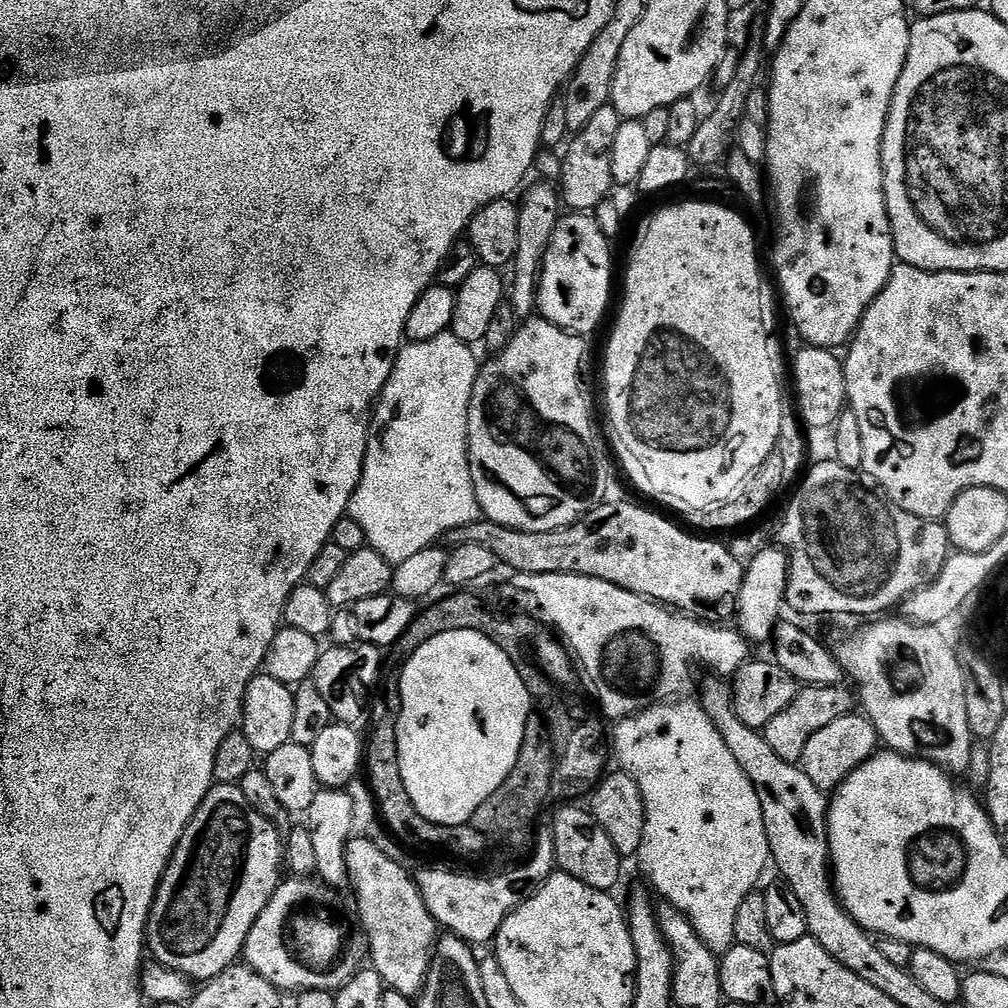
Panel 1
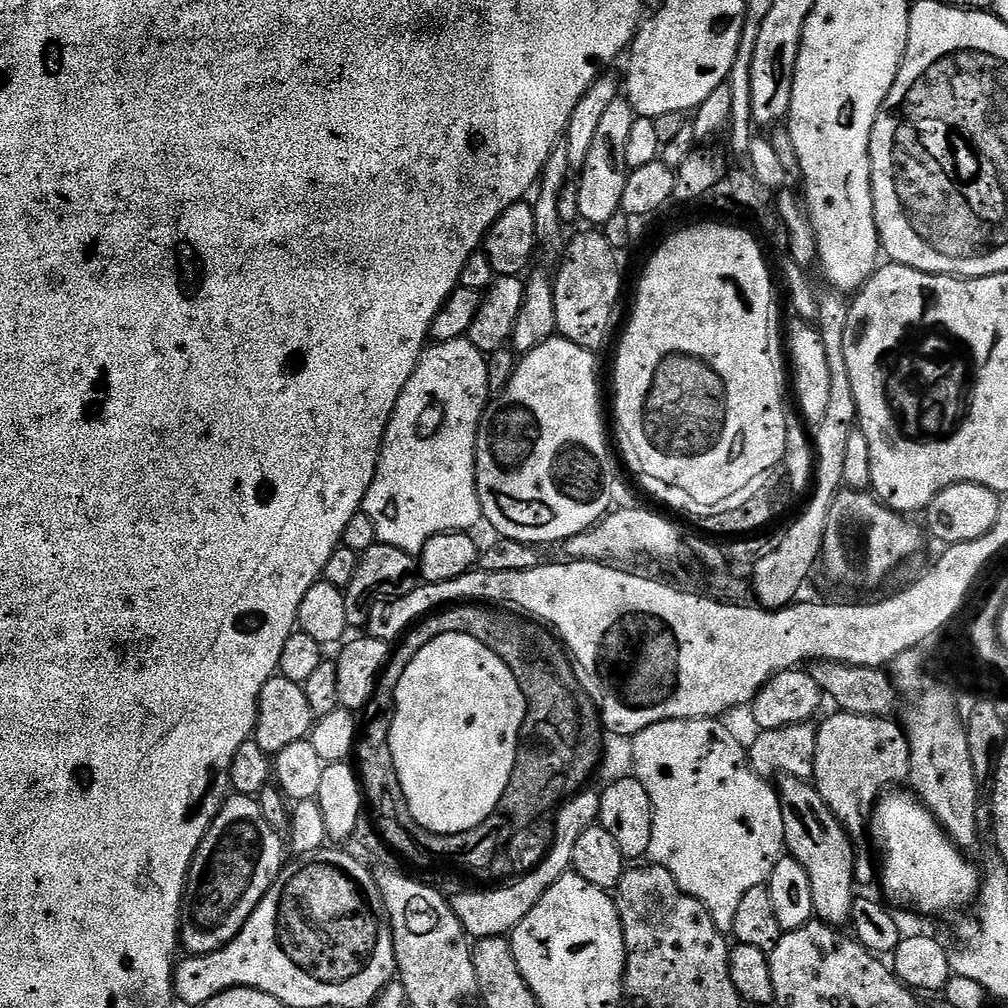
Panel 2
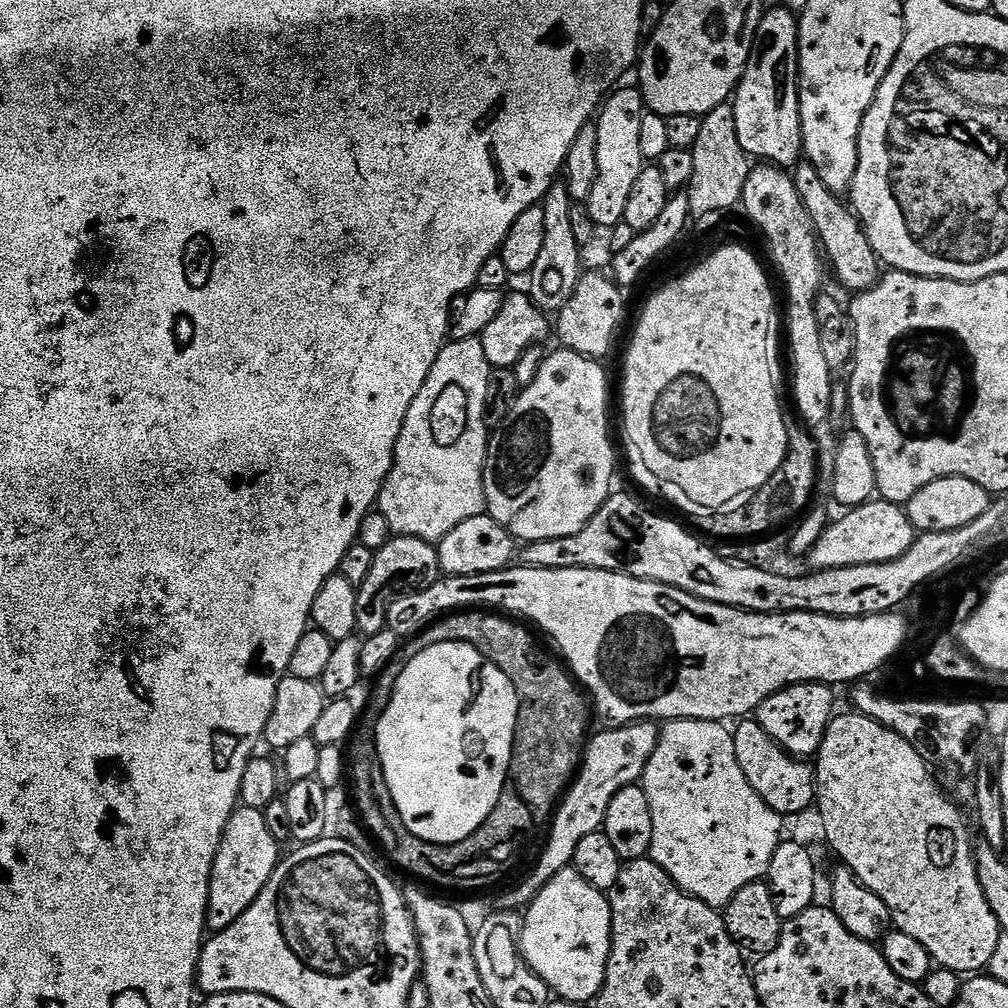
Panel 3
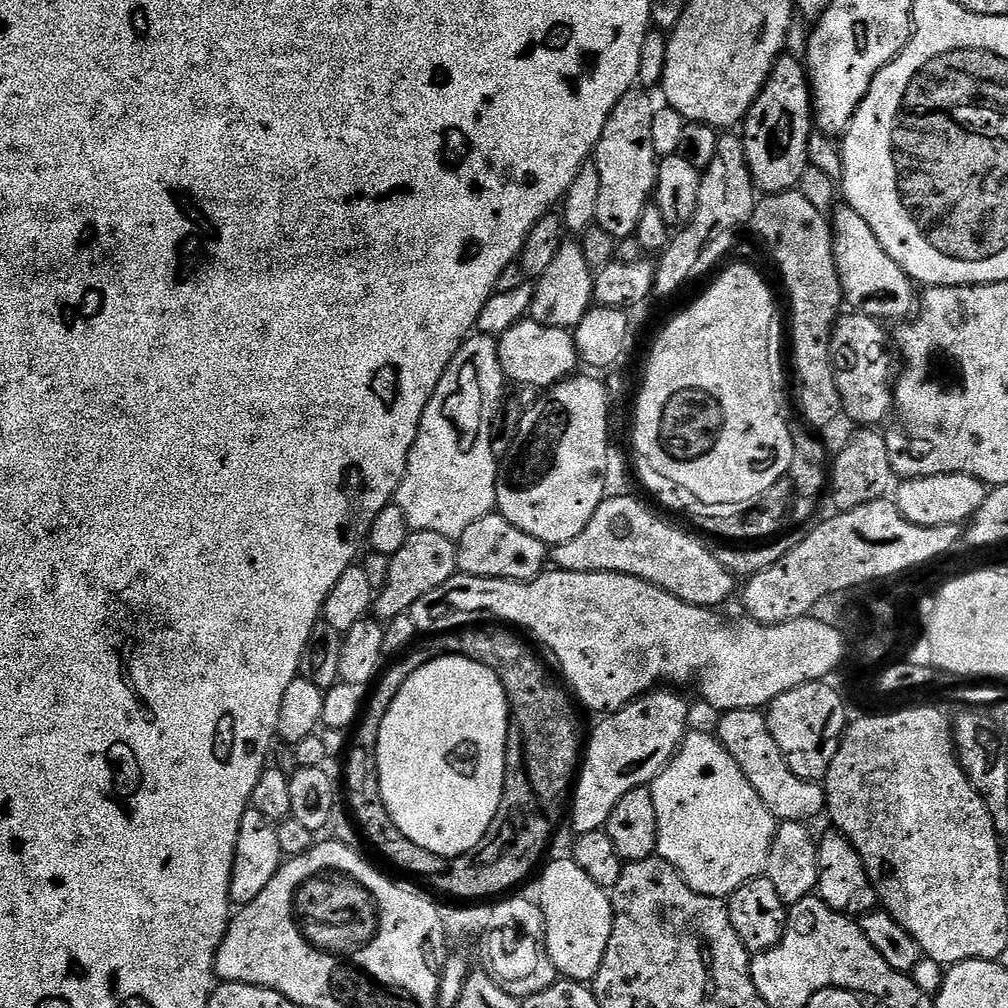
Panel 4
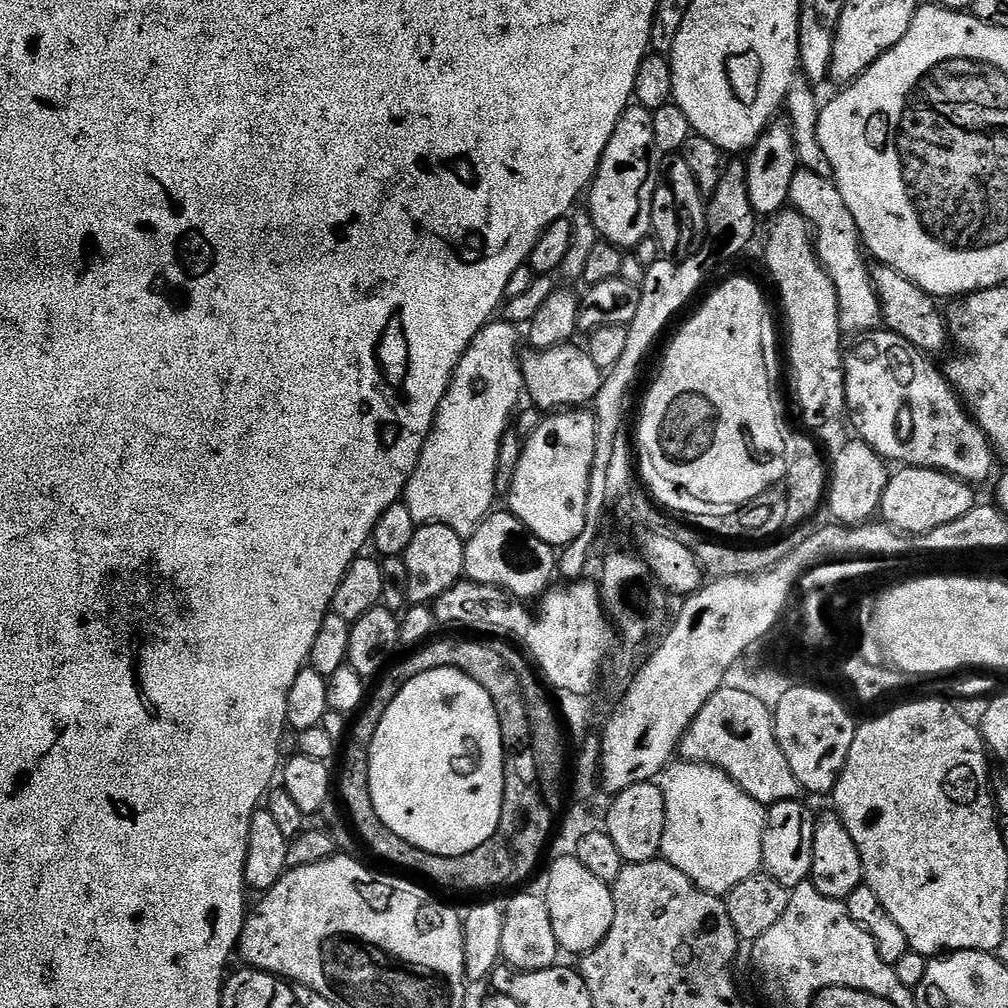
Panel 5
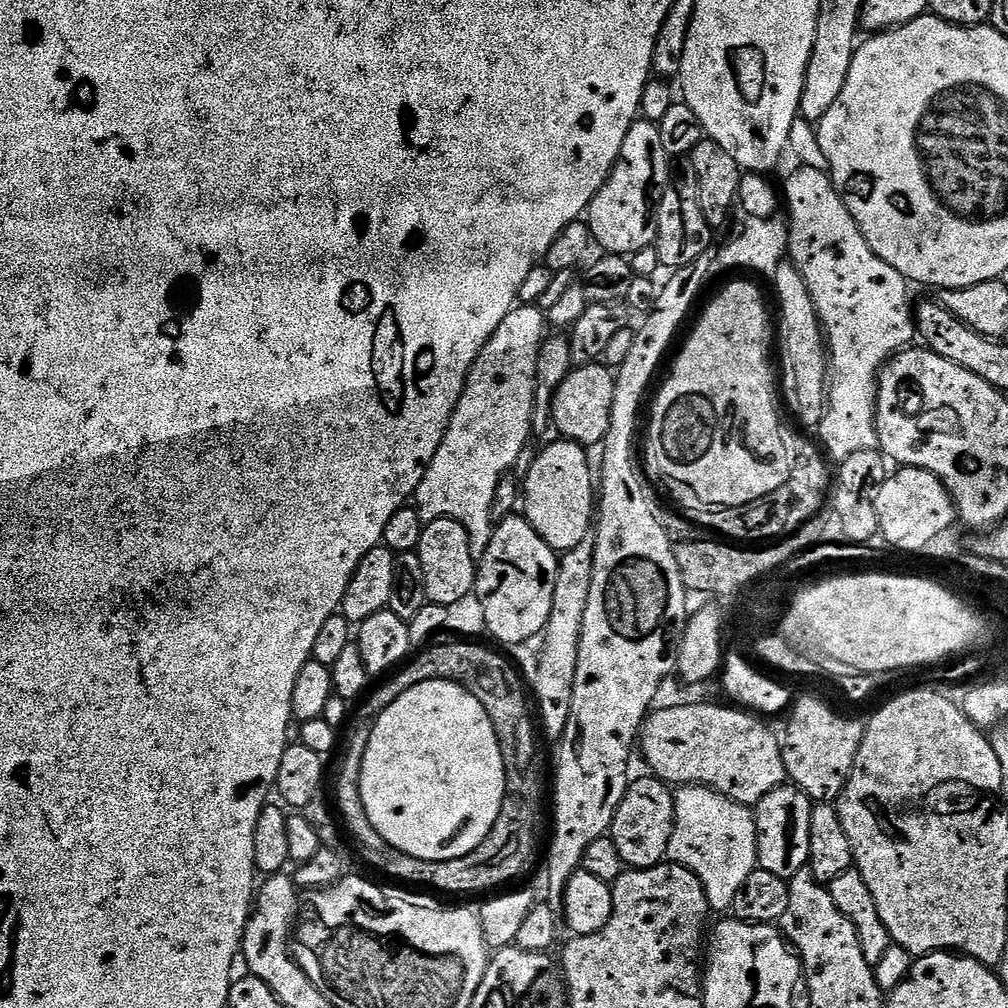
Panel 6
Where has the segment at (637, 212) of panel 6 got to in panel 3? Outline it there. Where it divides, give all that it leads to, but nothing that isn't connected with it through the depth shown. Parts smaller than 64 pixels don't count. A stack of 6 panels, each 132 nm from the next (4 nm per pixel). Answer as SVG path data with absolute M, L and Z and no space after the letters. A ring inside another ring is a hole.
M617 87L605 99L594 120L598 130L598 178L594 178L594 190L590 190L586 203L590 218L600 230L611 230L623 224L626 202L630 199L634 181L646 166L642 145L639 144L642 118L646 111L644 95L639 87L624 87Z

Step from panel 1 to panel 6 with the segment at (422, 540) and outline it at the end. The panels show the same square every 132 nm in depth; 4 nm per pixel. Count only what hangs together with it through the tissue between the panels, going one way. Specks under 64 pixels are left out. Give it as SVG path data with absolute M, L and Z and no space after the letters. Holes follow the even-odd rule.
M517 306L506 318L502 318L502 326L494 330L494 334L482 346L482 354L468 371L468 381L458 398L458 406L450 418L450 426L442 438L442 446L438 446L438 454L430 462L422 482L414 497L416 513L425 522L450 518L472 534L472 547L482 550L493 537L496 521L493 518L494 494L498 490L498 482L513 471L518 454L530 443L533 435L532 414L536 411L536 371L538 370L538 350L546 339L546 316L539 307Z

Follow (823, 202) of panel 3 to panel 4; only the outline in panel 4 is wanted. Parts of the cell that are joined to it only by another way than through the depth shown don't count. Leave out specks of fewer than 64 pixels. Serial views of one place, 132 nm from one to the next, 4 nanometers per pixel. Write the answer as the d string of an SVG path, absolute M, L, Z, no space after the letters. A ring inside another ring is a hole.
M840 202L831 209L830 223L834 266L838 270L843 303L851 311L861 312L881 322L900 322L911 317L918 304L914 282L904 273L902 266L882 250L882 242L874 238L874 230L870 230L866 218L862 218L862 214L848 203Z

